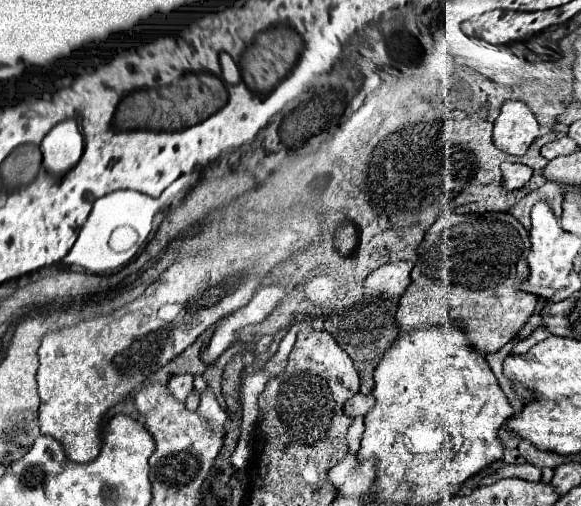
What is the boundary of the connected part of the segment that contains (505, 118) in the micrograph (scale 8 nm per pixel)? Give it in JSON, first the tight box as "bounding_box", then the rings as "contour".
{"bounding_box":[493,101,541,155],"contour":[[[505,101],[495,119],[493,143],[509,155],[525,155],[527,147],[539,137],[541,129],[535,113],[523,101]]]}

